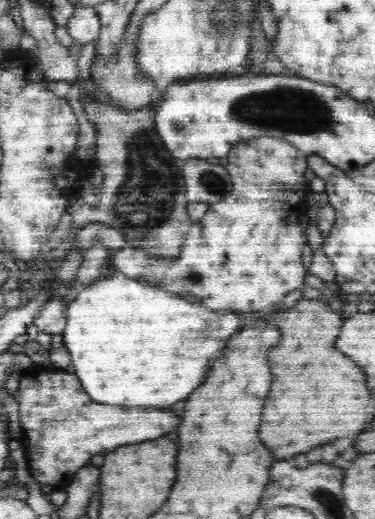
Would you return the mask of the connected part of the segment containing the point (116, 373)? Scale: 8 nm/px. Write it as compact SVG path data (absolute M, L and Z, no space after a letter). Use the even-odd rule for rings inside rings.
M115 272L109 276L103 276L98 281L93 282L83 292L79 292L73 302L69 303L68 310L66 312L66 327L63 331L64 347L69 351L71 357L71 364L75 369L75 373L78 375L79 381L82 382L83 390L94 399L95 402L107 403L113 406L155 406L155 408L161 408L161 406L171 406L171 404L177 404L179 400L185 400L191 390L195 390L195 386L201 386L205 382L205 376L207 376L207 366L211 366L211 362L223 352L223 348L227 346L227 340L231 334L235 334L245 322L241 318L241 314L235 314L231 310L219 310L219 312L211 312L207 310L205 306L199 306L199 304L193 304L193 302L187 302L185 298L177 298L177 296L171 296L167 292L163 292L161 284L153 284L149 286L147 282L139 282L139 280L149 280L145 277L129 277L123 275L123 272Z

